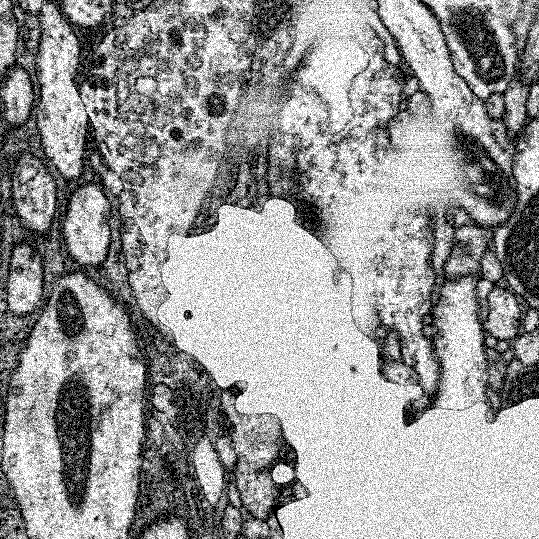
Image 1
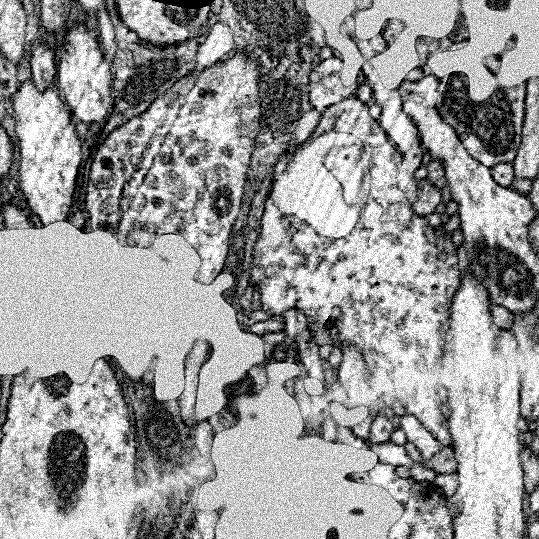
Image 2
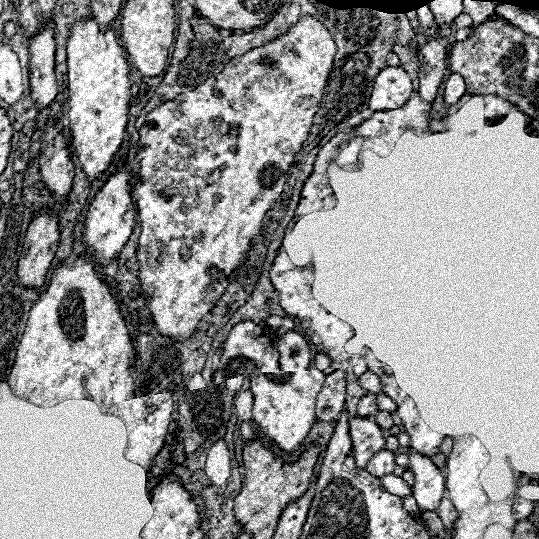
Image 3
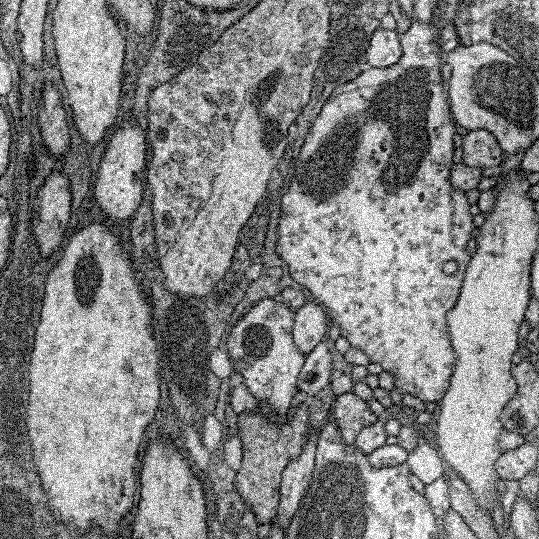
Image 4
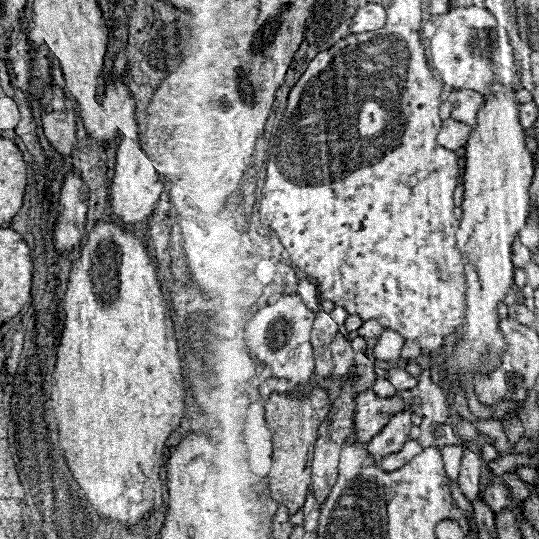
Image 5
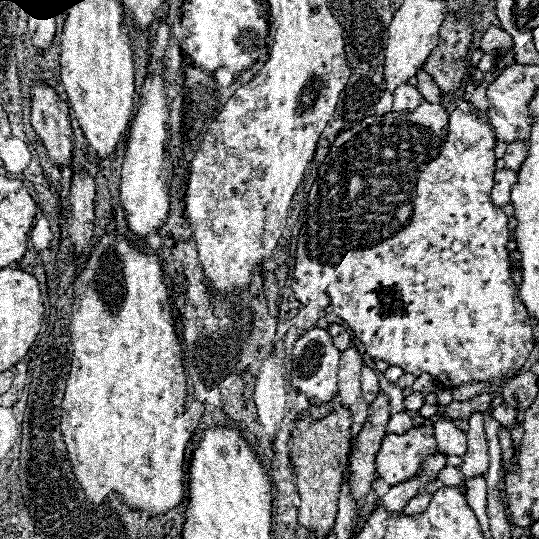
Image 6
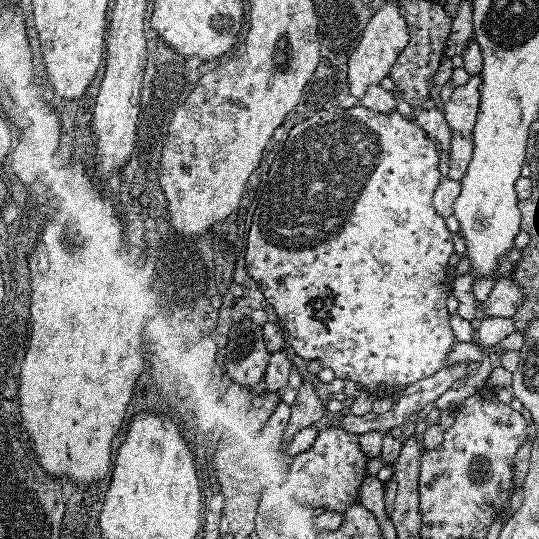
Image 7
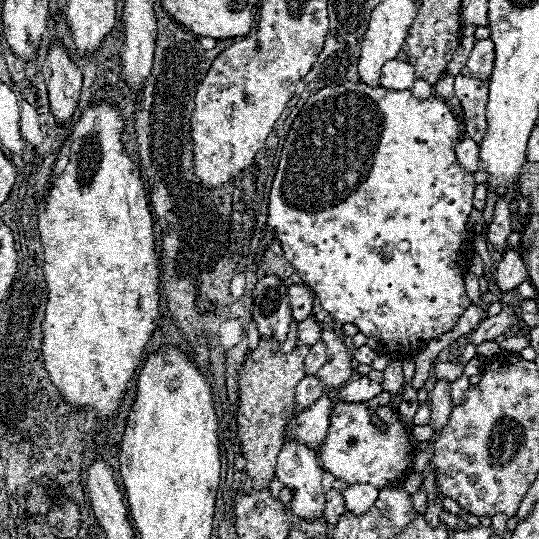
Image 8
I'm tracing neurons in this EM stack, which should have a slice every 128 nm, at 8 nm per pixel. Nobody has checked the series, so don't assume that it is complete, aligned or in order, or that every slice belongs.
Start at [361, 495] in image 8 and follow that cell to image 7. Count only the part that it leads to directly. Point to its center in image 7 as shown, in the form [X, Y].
[327, 522]

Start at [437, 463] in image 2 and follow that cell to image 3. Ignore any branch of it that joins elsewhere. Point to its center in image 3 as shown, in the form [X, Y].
[447, 512]

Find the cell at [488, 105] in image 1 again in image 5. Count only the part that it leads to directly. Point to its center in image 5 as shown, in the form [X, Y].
[528, 111]

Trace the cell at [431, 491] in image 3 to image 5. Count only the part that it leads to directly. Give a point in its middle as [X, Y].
[453, 455]

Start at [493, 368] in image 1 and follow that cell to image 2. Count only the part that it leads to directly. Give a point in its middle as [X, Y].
[531, 465]

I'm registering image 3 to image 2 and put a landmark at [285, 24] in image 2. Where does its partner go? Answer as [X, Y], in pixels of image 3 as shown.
[354, 23]

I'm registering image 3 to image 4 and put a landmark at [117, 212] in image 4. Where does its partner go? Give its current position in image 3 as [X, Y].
[110, 229]

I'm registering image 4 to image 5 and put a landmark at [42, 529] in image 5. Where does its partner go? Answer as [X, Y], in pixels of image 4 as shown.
[11, 501]

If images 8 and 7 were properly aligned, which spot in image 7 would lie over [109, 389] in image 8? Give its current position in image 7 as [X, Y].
[91, 427]

